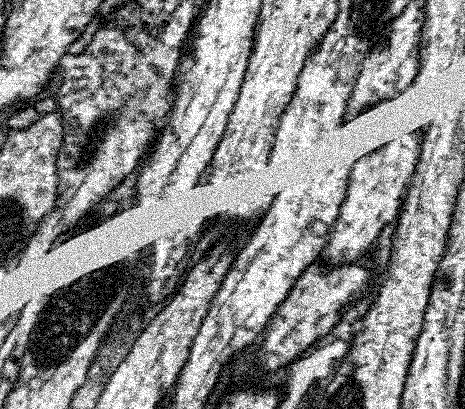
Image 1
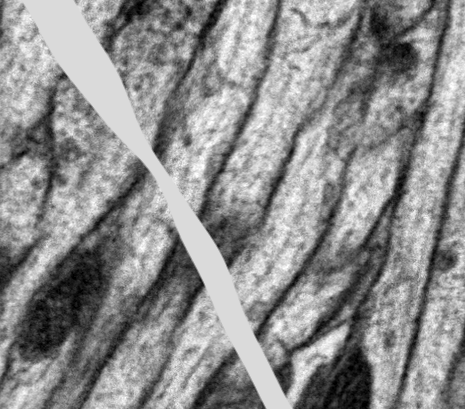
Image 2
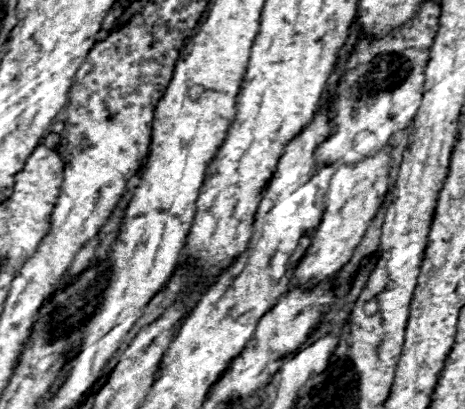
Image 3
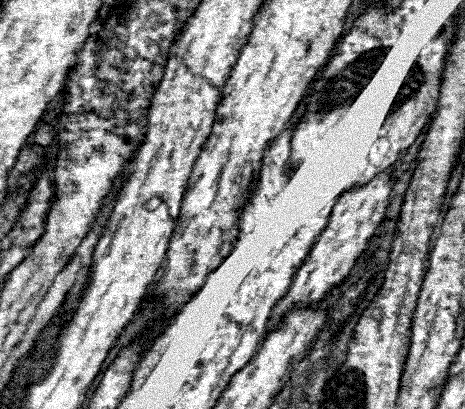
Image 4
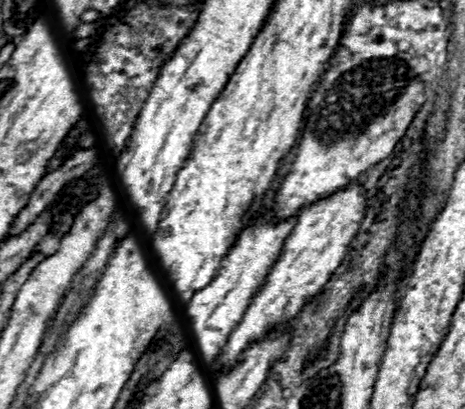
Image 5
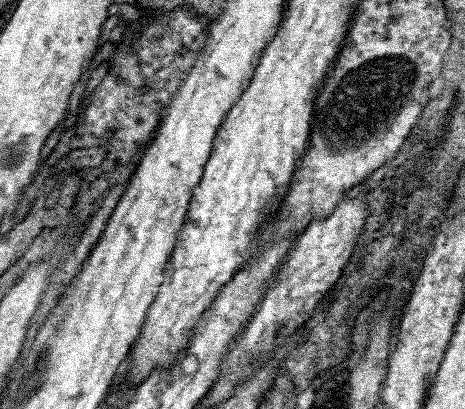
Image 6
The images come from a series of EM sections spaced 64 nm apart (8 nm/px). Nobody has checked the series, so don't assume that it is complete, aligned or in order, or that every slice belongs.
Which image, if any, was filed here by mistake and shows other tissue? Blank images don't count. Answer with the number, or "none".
none

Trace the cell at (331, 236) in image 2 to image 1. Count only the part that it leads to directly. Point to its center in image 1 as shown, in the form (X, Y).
(376, 186)

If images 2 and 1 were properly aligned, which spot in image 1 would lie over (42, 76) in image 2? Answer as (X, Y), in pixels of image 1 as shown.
(53, 53)

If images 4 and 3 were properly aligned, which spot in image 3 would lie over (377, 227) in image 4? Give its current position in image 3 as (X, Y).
(369, 222)

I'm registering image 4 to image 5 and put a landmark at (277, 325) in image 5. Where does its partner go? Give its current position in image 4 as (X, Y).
(297, 326)

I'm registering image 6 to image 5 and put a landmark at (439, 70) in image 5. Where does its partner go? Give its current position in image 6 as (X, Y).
(443, 69)

